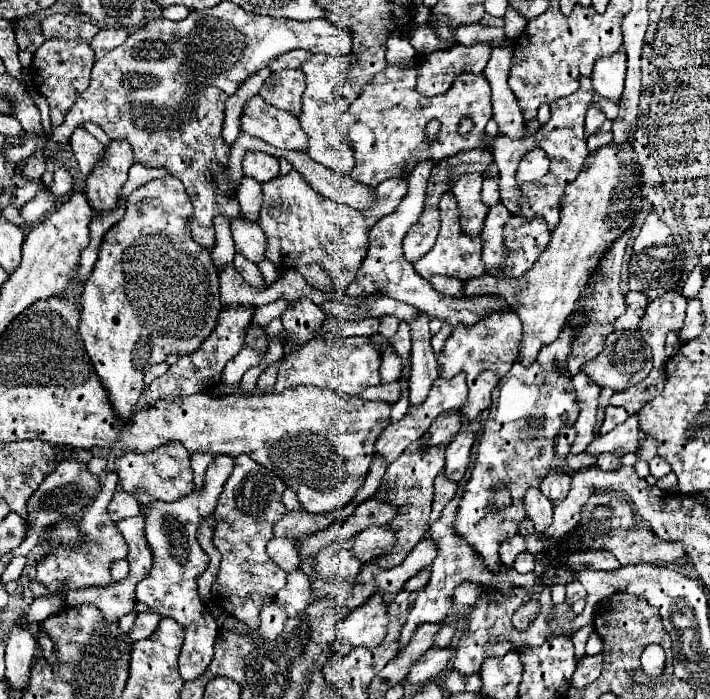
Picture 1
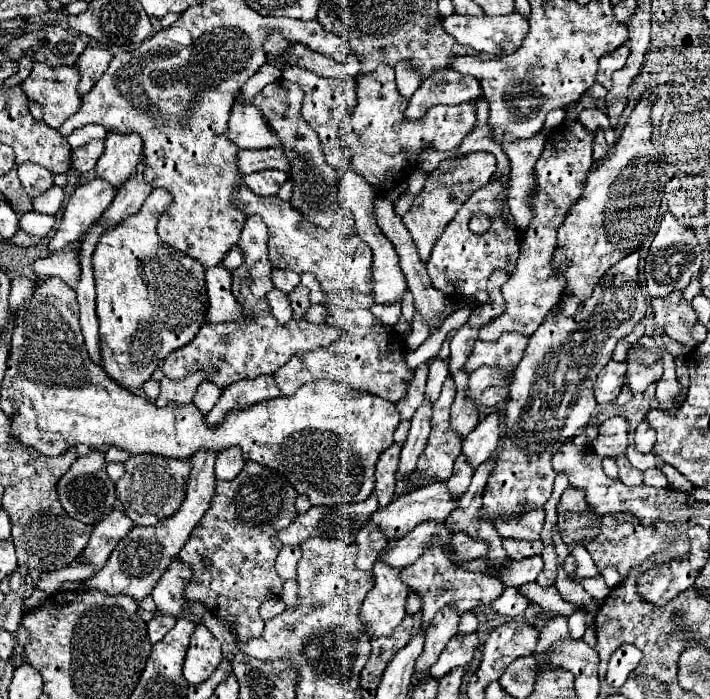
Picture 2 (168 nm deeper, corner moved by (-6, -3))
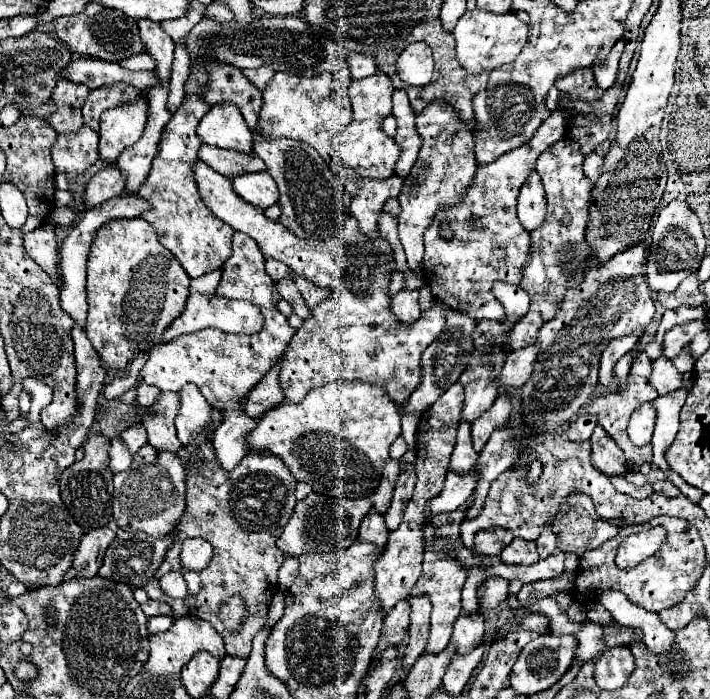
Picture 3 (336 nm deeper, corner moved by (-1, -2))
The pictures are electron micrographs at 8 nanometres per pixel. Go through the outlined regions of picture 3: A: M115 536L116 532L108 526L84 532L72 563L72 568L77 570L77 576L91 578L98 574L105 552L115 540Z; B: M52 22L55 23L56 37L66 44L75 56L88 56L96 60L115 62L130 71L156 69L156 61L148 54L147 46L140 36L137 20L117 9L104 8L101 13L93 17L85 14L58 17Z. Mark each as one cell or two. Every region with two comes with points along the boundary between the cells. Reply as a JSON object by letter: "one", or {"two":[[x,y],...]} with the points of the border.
{"A":"one","B":{"two":[[147,54],[140,53],[128,56],[120,63]]}}

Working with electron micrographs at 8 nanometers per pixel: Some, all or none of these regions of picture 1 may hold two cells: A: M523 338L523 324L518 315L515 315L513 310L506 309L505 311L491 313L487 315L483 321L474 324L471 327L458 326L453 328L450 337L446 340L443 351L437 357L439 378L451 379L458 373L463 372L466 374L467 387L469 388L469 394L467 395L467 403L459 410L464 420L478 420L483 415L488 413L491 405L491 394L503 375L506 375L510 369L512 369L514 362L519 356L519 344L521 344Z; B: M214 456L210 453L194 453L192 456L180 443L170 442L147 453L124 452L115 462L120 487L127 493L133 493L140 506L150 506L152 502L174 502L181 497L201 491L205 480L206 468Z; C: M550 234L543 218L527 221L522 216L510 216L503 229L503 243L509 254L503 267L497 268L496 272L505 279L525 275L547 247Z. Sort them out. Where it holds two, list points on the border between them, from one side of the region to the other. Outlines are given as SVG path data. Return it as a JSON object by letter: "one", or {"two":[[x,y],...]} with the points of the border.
{"A":"one","B":{"two":[[191,456],[189,462],[192,470],[193,490]]},"C":"one"}

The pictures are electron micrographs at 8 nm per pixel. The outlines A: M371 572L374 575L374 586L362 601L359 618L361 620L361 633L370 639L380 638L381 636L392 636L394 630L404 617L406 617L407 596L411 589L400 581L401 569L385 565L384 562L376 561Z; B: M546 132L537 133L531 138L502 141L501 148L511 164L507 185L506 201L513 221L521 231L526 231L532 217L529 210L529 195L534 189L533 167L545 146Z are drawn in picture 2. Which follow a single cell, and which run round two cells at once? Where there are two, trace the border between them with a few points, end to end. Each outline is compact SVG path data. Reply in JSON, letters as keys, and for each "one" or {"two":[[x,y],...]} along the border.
{"A":"one","B":"one"}

